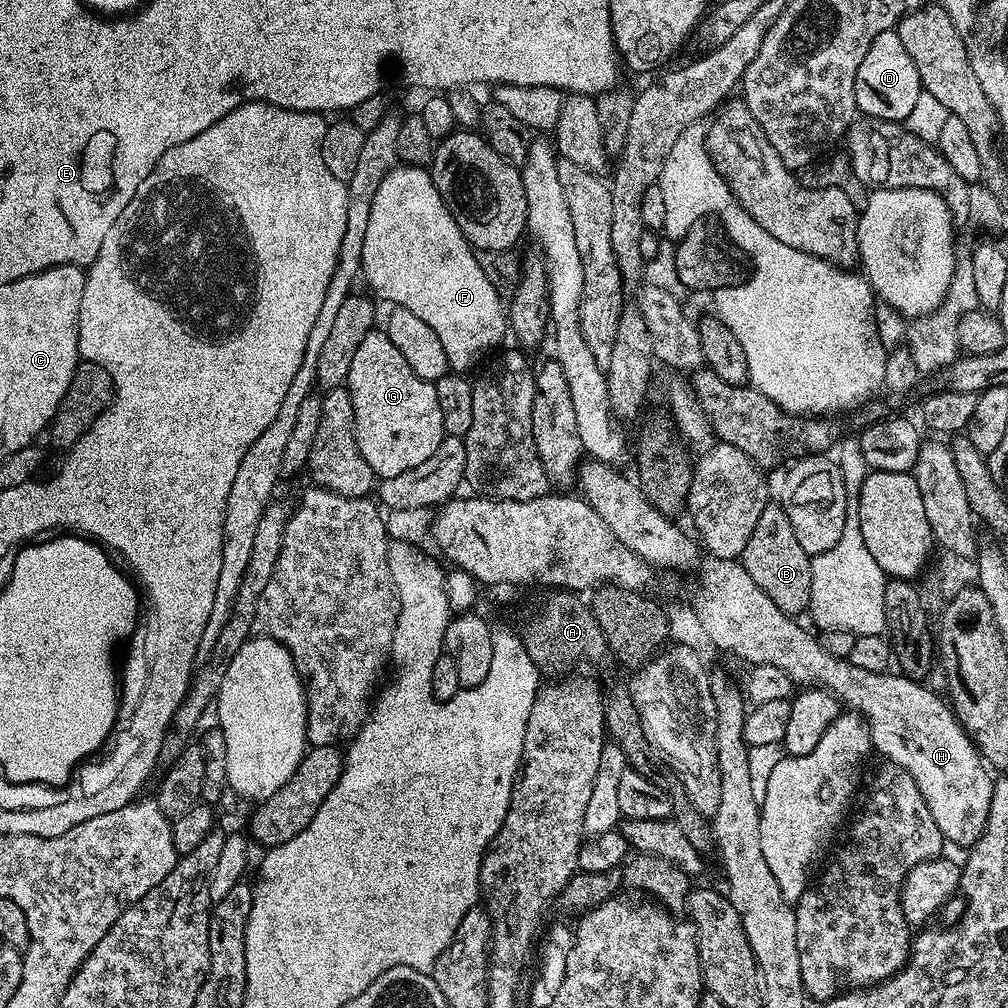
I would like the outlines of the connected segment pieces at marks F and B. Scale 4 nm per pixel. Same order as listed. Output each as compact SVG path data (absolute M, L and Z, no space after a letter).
M397 166L382 178L378 194L370 206L370 223L366 226L366 239L362 242L360 271L368 279L371 291L377 297L389 300L389 305L410 310L410 314L422 318L426 326L438 334L442 341L449 367L456 372L469 371L486 352L491 353L495 344L504 340L509 331L506 308L500 304L493 277L485 271L481 257L462 234L452 211L444 205L442 194L432 181L431 171L424 166Z
M770 502L762 510L762 515L758 517L758 526L754 526L754 534L750 534L750 542L746 542L746 550L738 557L739 563L744 565L744 569L750 574L750 578L754 578L754 582L758 582L760 589L774 602L774 606L778 606L778 610L782 610L787 616L796 618L801 614L807 613L812 602L812 583L810 582L810 570L812 569L812 557L808 555L806 550L802 550L802 546L798 546L798 538L794 538L794 526L790 526L790 518L786 514L786 510L779 503Z

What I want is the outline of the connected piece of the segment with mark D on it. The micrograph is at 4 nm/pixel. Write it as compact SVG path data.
M896 30L878 34L878 38L870 42L870 50L866 50L866 58L862 58L856 78L857 109L874 120L907 121L922 91L918 66L910 62L910 54L906 54L906 46L902 46L902 38Z

